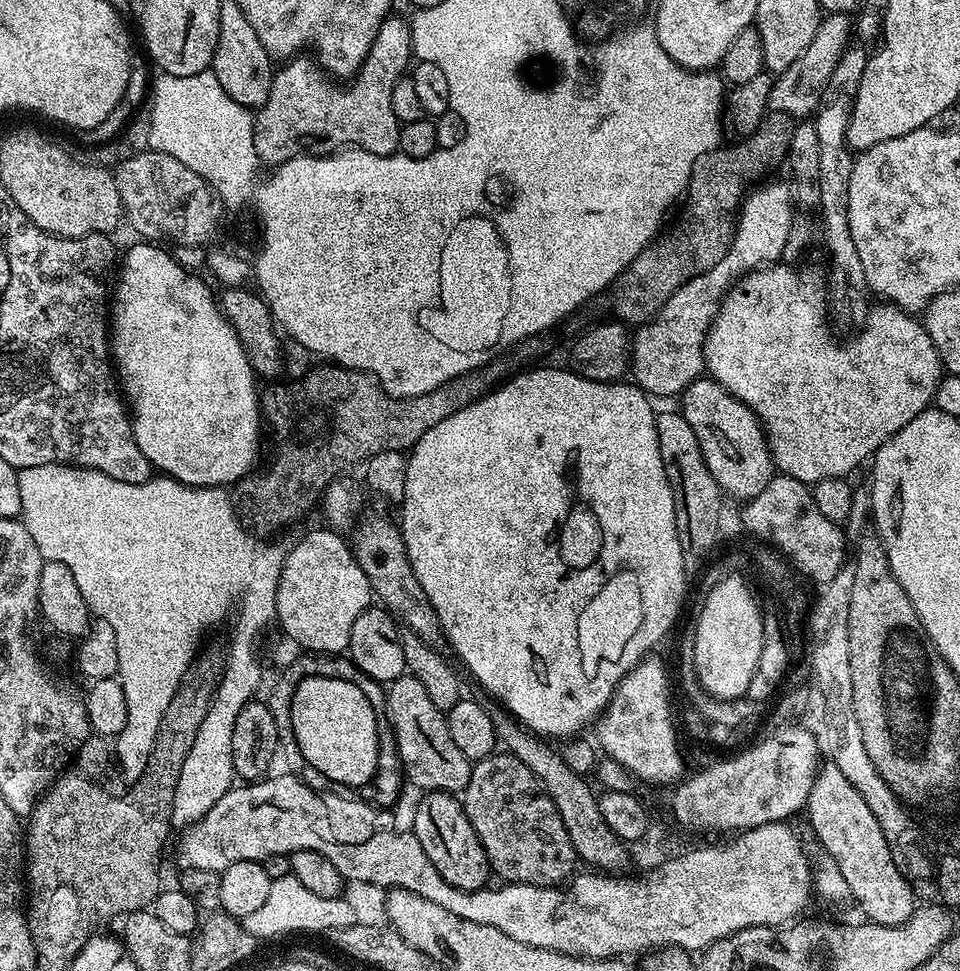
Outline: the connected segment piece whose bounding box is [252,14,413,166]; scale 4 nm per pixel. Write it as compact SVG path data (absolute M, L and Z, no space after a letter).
M392 14L381 23L372 43L372 49L368 51L364 65L349 83L353 84L349 86L348 92L331 92L324 82L326 81L325 73L311 59L308 61L294 58L285 63L281 67L285 68L273 75L272 89L269 90L266 102L260 105L252 121L252 148L256 151L257 161L261 165L279 166L287 160L293 160L295 156L305 154L327 156L351 147L361 148L375 156L393 155L400 147L401 123L397 120L391 106L389 81L403 73L404 67L405 69L409 67L408 56L410 60L412 55L412 29L409 21L399 20L396 14Z

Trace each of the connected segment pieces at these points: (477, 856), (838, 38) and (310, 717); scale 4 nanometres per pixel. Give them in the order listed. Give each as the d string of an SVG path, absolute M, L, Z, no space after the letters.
M424 792L416 804L410 831L418 838L426 858L434 862L434 870L458 890L473 892L489 883L490 865L482 842L466 814L463 803L450 792Z
M832 14L821 19L816 39L810 42L805 52L784 73L775 77L768 99L771 111L784 112L790 118L808 118L816 112L825 95L823 92L827 90L828 83L844 56L844 47L848 44L848 18L844 14Z
M308 676L294 690L290 715L300 756L314 771L321 772L326 779L333 780L336 784L345 784L348 788L360 790L371 784L372 775L378 766L378 730L374 722L374 709L370 702L366 702L366 694L362 694L358 686L342 682L342 678Z

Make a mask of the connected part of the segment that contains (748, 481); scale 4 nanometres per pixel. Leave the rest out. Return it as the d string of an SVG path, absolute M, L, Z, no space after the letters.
M708 378L693 380L684 389L682 399L682 415L700 444L704 465L716 480L721 493L728 495L729 492L739 502L747 502L757 496L772 480L774 465L752 413Z

